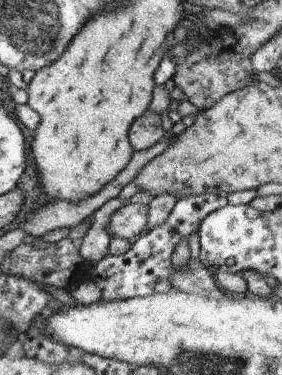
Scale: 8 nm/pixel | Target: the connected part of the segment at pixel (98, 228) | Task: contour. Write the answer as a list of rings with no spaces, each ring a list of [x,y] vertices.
[[[117,196],[108,199],[93,214],[93,220],[85,235],[79,242],[78,251],[83,261],[88,263],[99,262],[103,256],[107,256],[107,246],[111,236],[107,234],[109,218],[115,210],[123,206],[123,201]]]

